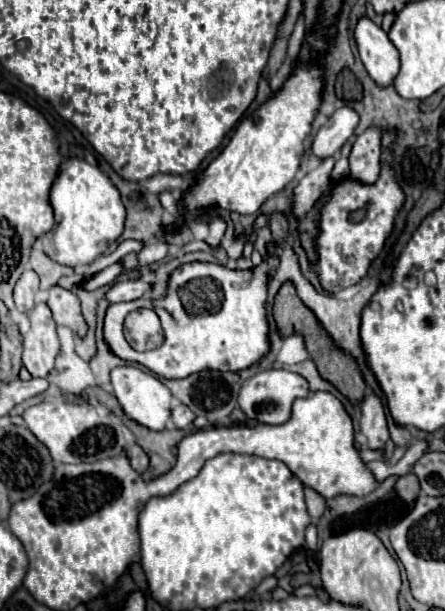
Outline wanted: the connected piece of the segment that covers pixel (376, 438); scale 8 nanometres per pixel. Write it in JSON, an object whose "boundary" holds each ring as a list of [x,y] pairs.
{"boundary":[[[370,395],[362,401],[362,419],[360,419],[360,431],[368,439],[370,449],[384,449],[386,441],[390,439],[388,427],[386,427],[386,415],[380,399],[376,395]]]}

